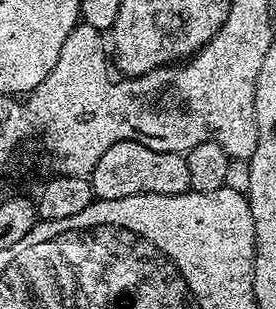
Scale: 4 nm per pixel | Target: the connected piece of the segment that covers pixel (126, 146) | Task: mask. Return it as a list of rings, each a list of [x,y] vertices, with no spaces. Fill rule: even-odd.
[[[121,140],[108,146],[104,158],[96,162],[88,179],[94,188],[95,197],[99,200],[115,200],[144,194],[175,196],[191,191],[188,162],[183,153],[148,150],[148,146],[135,140]]]

